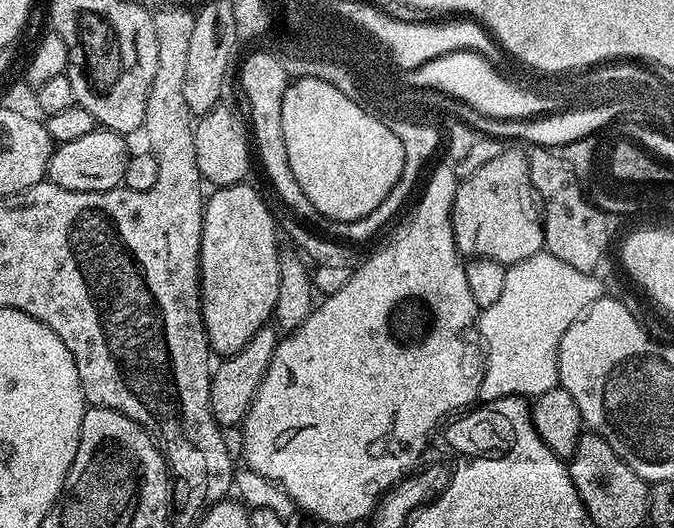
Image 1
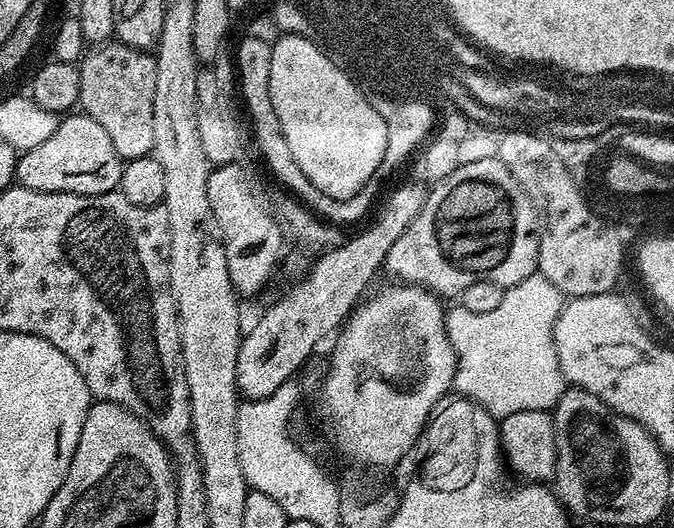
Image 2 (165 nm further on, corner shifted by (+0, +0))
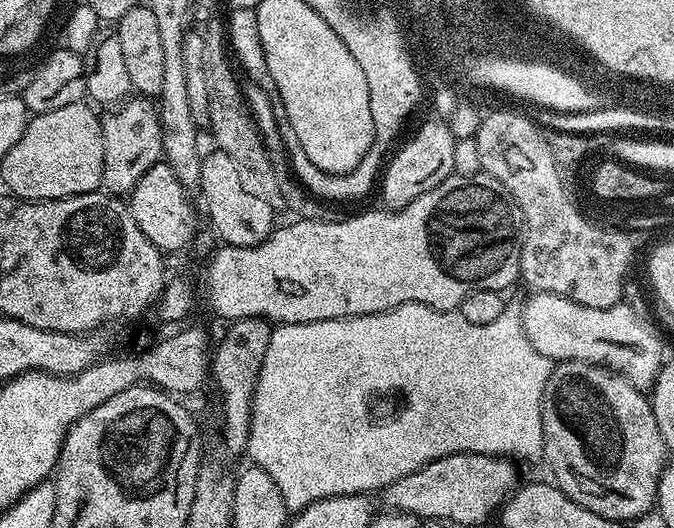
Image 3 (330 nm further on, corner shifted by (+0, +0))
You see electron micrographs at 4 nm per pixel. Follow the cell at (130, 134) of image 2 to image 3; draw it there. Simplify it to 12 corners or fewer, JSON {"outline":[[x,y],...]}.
{"outline":[[139,94],[105,115],[104,178],[128,194],[161,163],[160,113]]}

